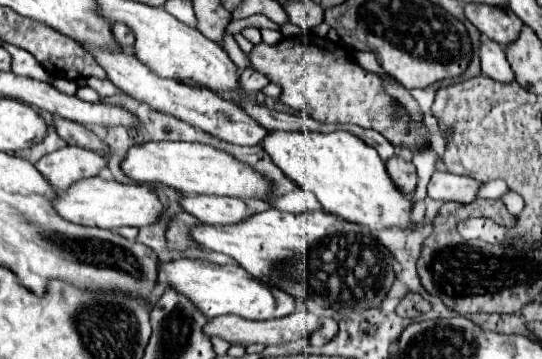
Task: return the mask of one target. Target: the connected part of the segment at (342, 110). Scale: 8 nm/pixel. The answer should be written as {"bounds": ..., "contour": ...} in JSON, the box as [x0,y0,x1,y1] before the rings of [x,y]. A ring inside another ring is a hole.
{"bounds":[248,37,428,149],"contour":[[[286,37],[276,45],[256,45],[248,57],[256,71],[268,75],[272,83],[282,87],[280,101],[284,105],[308,113],[314,121],[352,123],[366,129],[374,129],[382,133],[390,143],[400,145],[404,149],[416,149],[428,143],[428,127],[416,123],[410,125],[408,113],[402,109],[402,105],[382,91],[380,77],[364,71],[356,61],[348,59],[346,51],[340,47],[322,51],[318,49],[310,53],[310,49],[302,49],[302,41],[298,37]],[[394,107],[400,107],[402,111],[402,119],[398,123],[392,121]]]}

